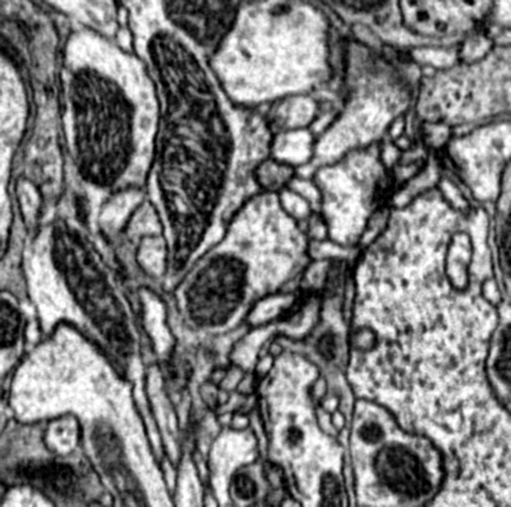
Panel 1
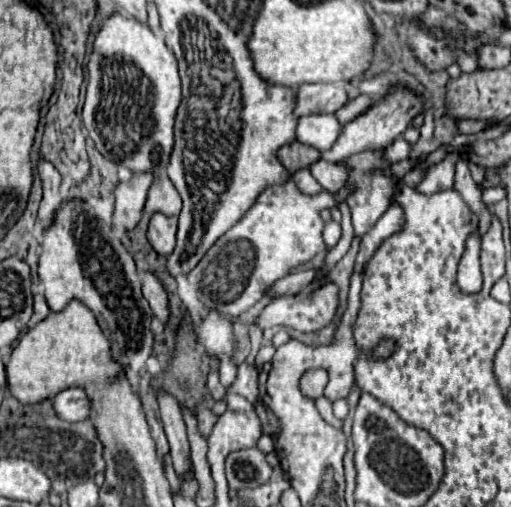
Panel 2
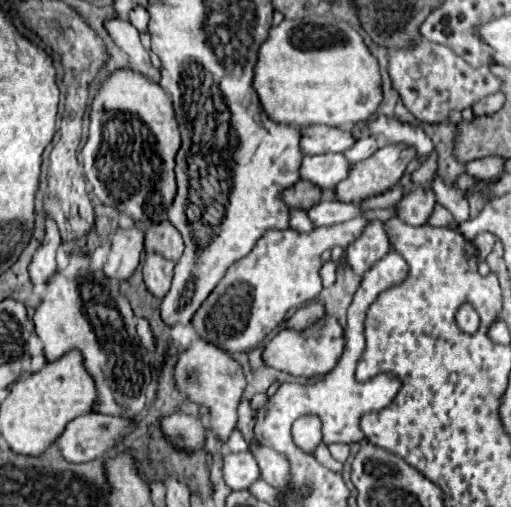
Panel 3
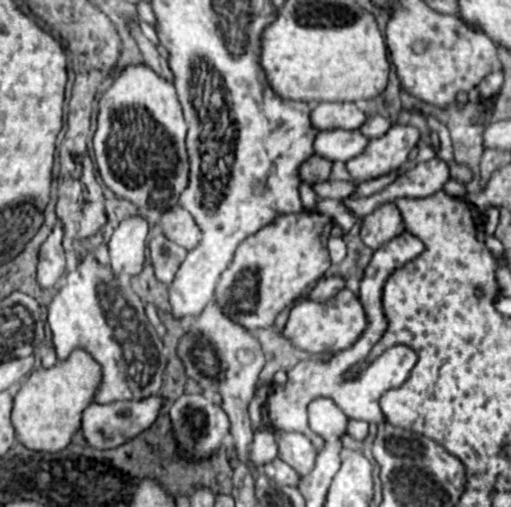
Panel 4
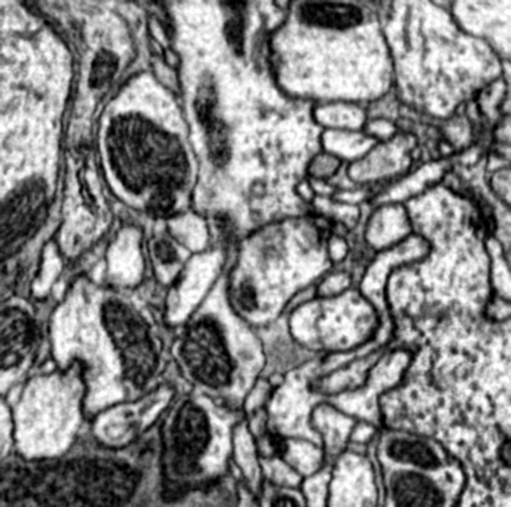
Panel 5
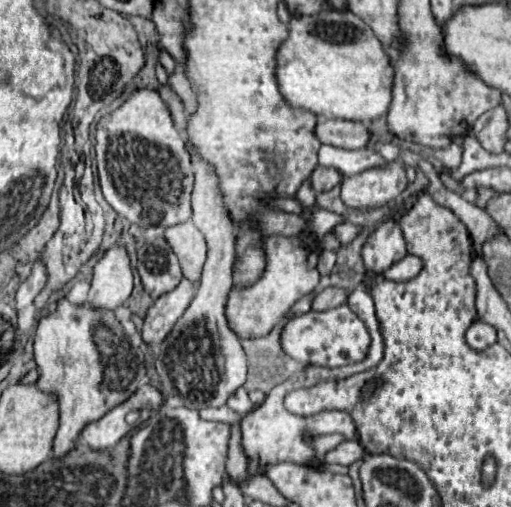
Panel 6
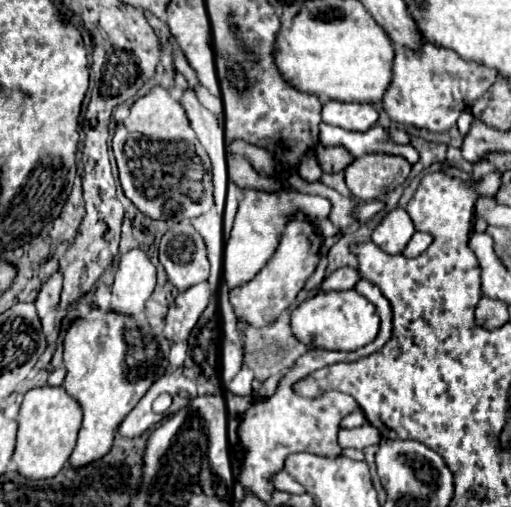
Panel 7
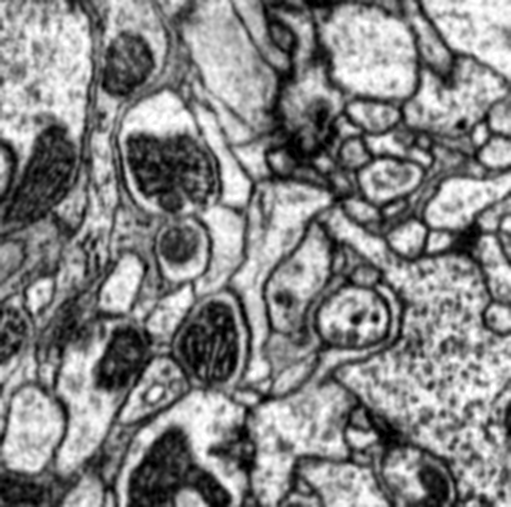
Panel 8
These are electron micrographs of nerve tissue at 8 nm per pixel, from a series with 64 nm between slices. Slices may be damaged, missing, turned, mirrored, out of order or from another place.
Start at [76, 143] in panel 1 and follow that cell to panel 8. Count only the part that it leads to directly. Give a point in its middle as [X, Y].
[169, 172]

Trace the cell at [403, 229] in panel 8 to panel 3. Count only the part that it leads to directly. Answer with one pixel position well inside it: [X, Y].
[364, 253]

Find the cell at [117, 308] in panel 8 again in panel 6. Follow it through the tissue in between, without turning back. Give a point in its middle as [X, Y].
[112, 285]

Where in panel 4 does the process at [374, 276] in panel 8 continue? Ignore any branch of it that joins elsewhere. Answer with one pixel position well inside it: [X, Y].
[326, 290]

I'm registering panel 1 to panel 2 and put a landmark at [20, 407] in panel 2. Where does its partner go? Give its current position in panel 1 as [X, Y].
[20, 441]

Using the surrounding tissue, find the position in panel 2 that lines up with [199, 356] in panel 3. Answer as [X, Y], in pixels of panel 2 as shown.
[201, 315]

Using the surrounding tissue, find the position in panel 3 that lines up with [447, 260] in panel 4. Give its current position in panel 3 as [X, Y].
[436, 287]

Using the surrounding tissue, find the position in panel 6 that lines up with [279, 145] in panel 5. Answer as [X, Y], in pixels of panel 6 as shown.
[272, 160]

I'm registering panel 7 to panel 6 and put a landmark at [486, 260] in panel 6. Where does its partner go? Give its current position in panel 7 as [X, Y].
[493, 236]

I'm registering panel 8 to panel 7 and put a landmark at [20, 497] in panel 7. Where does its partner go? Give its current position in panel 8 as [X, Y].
[11, 484]

